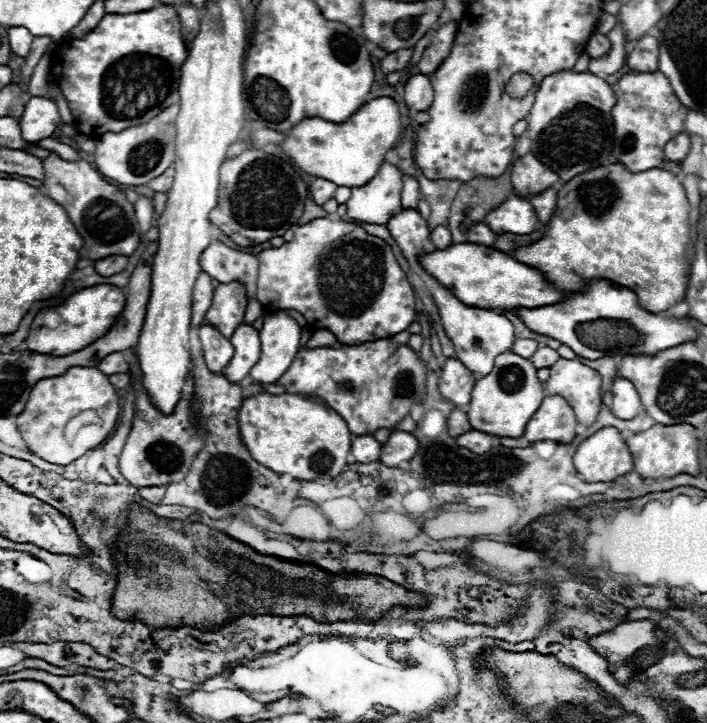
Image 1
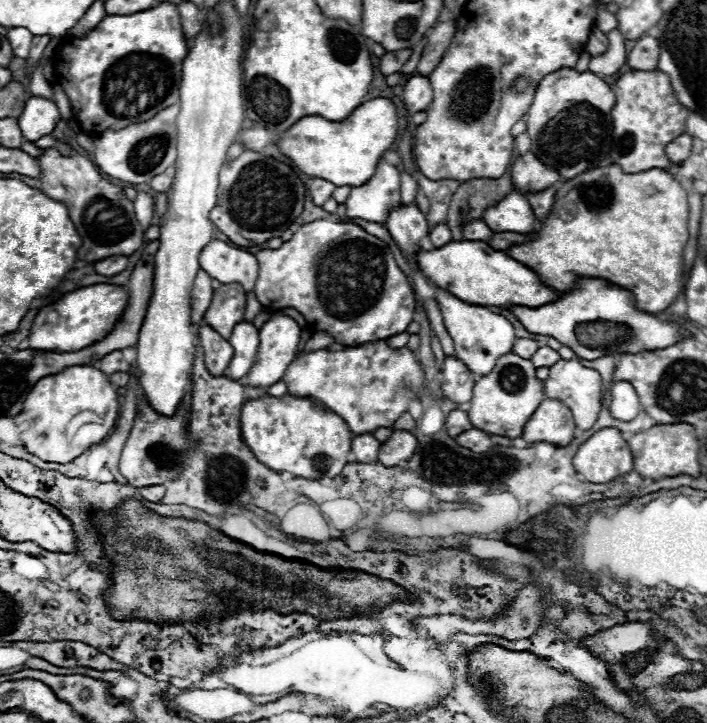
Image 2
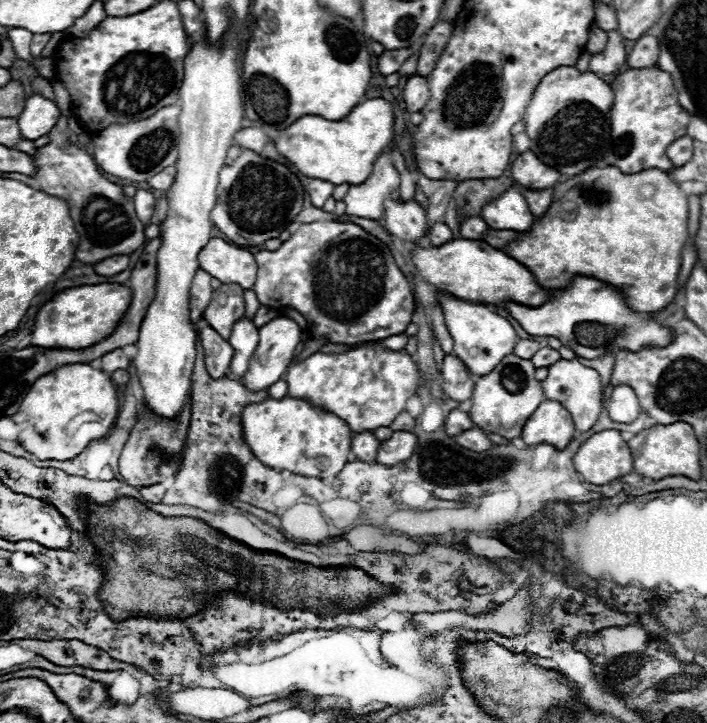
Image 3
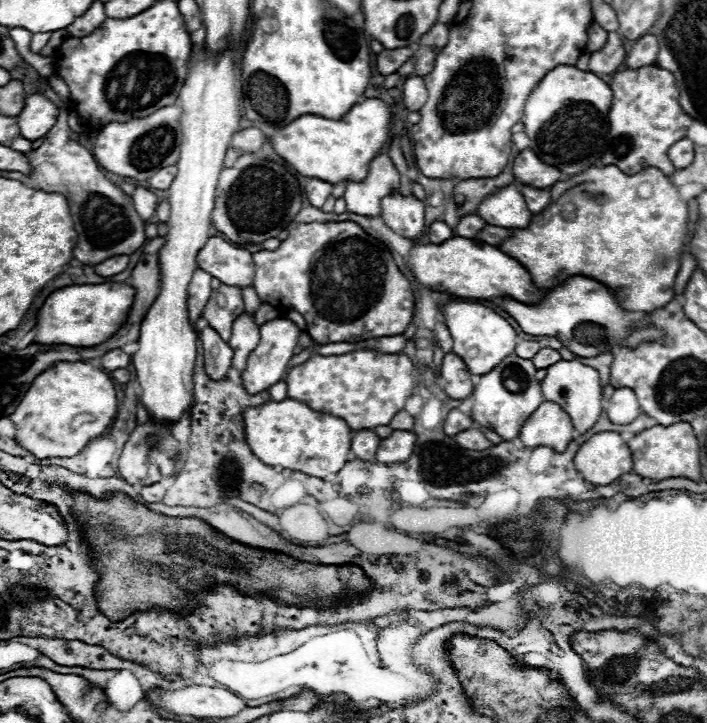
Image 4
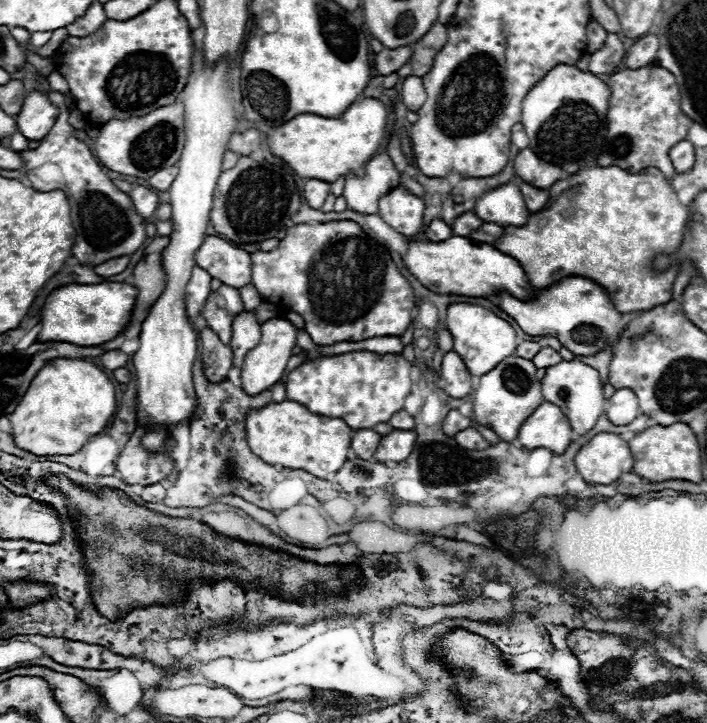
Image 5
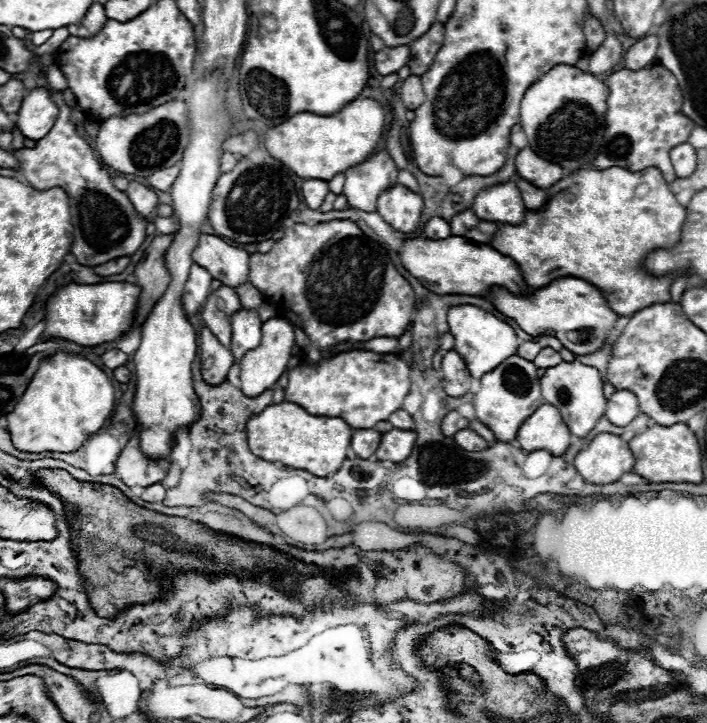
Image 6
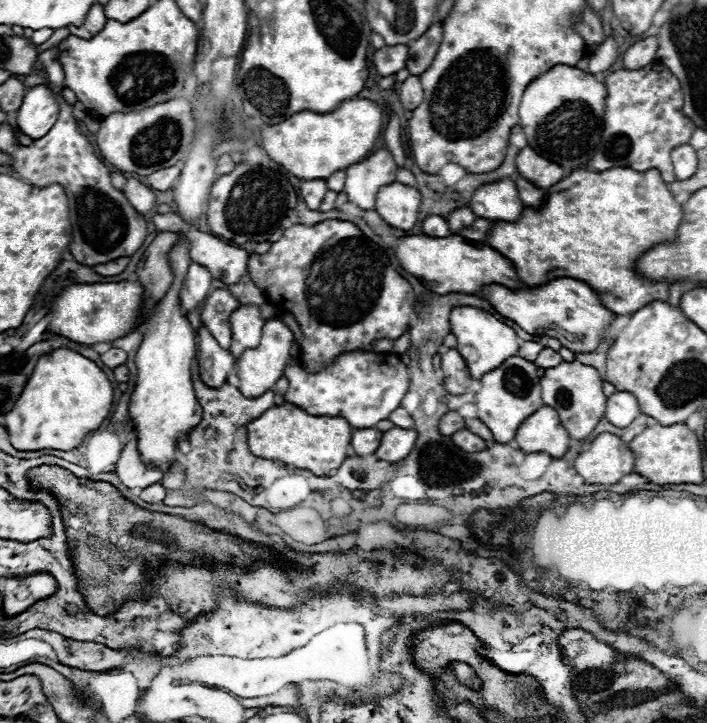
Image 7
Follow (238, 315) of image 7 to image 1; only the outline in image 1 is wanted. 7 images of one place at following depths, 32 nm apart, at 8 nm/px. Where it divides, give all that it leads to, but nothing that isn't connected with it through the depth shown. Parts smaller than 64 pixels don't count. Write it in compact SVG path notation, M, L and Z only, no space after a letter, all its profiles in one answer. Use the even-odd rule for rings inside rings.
M240 324L234 330L230 342L232 342L236 352L234 352L230 364L222 370L222 374L230 382L240 382L242 378L248 376L250 368L258 362L258 356L260 356L258 330L254 330L250 324Z

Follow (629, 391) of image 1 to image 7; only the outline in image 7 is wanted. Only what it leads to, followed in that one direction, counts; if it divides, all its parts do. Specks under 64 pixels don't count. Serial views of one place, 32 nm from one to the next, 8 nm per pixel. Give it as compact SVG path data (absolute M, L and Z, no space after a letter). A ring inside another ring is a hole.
M614 392L606 402L606 420L618 428L626 428L634 418L638 418L642 412L638 408L638 402L634 394L630 392Z

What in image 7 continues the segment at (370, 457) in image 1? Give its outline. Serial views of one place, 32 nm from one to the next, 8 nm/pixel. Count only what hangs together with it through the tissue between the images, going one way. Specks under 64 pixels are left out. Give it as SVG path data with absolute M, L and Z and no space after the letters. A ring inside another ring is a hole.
M358 428L352 434L352 448L360 456L374 454L376 448L380 446L380 440L382 440L382 432L380 430L376 430L376 428Z

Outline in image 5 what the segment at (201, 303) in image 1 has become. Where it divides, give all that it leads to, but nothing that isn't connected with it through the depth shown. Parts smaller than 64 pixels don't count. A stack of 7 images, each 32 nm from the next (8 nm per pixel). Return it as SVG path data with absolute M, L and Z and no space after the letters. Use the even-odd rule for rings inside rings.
M200 266L192 268L192 278L186 284L186 298L184 298L186 300L186 312L190 318L200 314L202 306L206 304L210 292L212 292L210 282L212 282L212 276L204 268L200 268Z

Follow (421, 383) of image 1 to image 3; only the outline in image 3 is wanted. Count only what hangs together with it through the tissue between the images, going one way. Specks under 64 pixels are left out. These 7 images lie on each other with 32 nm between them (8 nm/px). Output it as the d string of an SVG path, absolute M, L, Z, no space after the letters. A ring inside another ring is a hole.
M366 344L362 348L348 350L342 354L316 352L310 358L306 358L298 364L292 364L288 368L284 380L288 384L290 398L306 400L316 408L322 408L326 412L340 416L342 420L348 422L352 432L366 432L366 430L374 430L378 426L390 426L392 420L404 411L412 415L416 424L420 424L424 432L436 432L438 428L444 430L445 420L443 419L447 418L448 412L459 406L459 402L448 398L442 391L440 391L440 396L437 395L438 397L436 395L433 397L432 391L420 391L420 372L418 372L418 366L414 364L414 360L410 358L410 354L406 350L390 352L390 350L384 350L380 344Z

